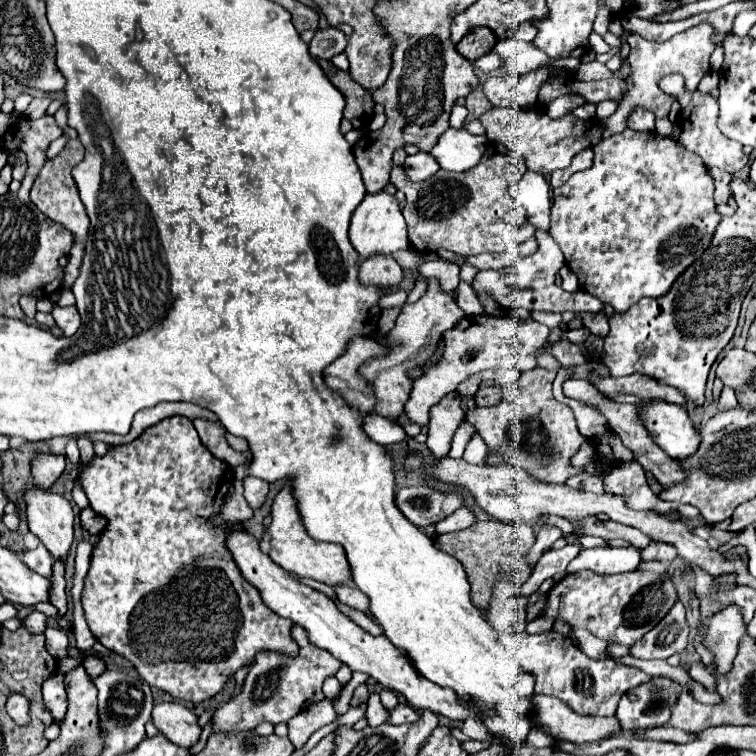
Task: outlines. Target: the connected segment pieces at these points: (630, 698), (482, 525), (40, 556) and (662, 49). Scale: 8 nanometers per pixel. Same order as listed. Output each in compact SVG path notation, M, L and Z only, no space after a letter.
M652 676L648 684L628 690L616 708L622 730L646 730L664 726L670 720L672 704L676 704L682 686L664 676Z
M476 522L466 530L452 532L452 534L440 534L436 536L434 544L436 548L456 556L462 566L466 568L468 582L472 586L472 600L478 608L486 610L492 594L492 584L500 576L500 572L518 572L522 574L522 580L526 582L532 574L532 566L528 566L526 556L532 548L534 530L530 524L518 524L518 522Z
M42 544L36 550L22 552L22 560L24 560L24 564L28 568L32 568L34 572L38 572L40 576L46 576L46 578L52 576L52 564L54 564L54 560L52 560L50 552Z
M698 24L698 26L694 26L694 28L690 28L690 30L682 32L682 34L676 34L676 38L670 38L666 42L650 42L650 40L644 40L642 36L638 36L638 34L626 36L626 42L630 46L628 62L632 64L632 72L630 72L630 76L626 80L628 82L628 92L626 92L624 100L619 103L620 105L616 112L610 118L600 120L604 124L604 138L622 132L624 128L627 128L628 114L636 106L644 106L646 110L654 112L656 118L668 116L674 98L664 94L658 88L658 80L662 76L678 72L678 74L682 74L686 78L686 88L690 92L694 92L698 88L698 82L710 72L710 54L716 48L712 44L710 36L712 36L712 26L710 24Z

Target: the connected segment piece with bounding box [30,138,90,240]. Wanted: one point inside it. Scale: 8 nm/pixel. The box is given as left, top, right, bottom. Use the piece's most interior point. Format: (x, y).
(54, 192)

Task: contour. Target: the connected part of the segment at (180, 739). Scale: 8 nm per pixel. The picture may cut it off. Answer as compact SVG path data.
M176 702L156 704L152 710L152 722L164 736L168 736L168 740L184 748L192 748L202 734L198 716Z

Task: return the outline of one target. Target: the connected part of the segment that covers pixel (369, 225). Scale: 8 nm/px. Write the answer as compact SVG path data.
M388 192L366 194L364 200L358 204L358 208L352 214L350 242L354 244L354 248L362 260L366 260L368 256L374 256L374 254L392 254L396 250L414 250L408 240L406 222L400 212L400 204L398 204L396 196L392 196Z

